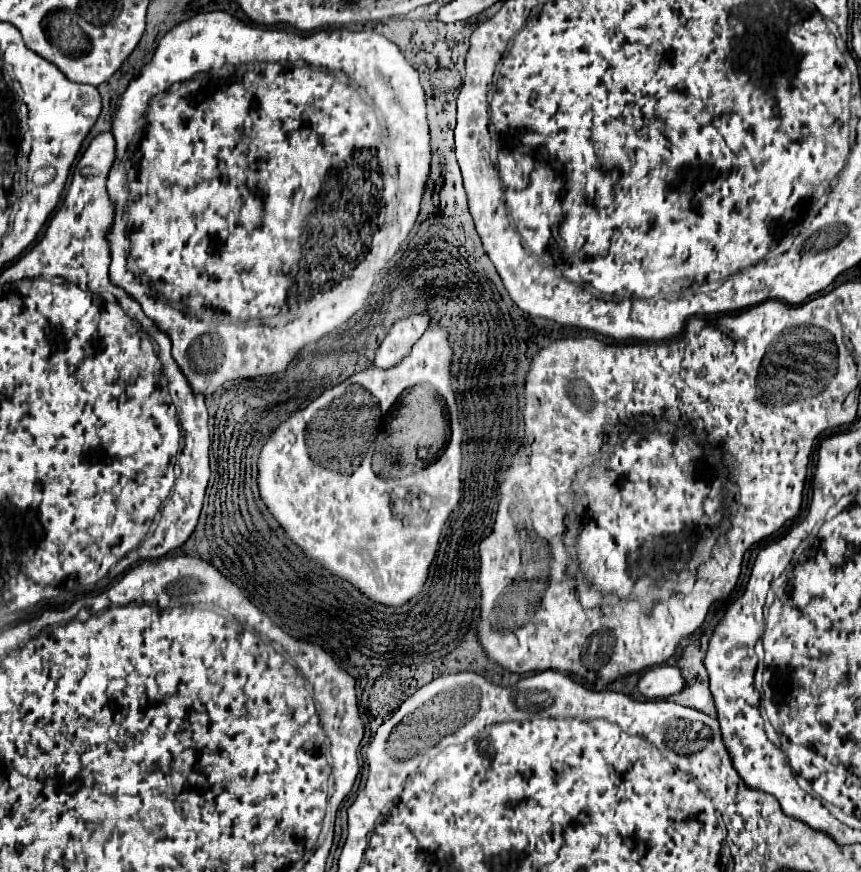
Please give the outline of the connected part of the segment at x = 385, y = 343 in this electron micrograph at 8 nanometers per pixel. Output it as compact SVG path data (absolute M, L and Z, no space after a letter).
M414 313L394 321L390 333L382 339L380 347L376 349L374 365L388 369L396 365L400 359L404 359L406 351L410 351L412 345L422 337L428 323L430 323L428 313Z

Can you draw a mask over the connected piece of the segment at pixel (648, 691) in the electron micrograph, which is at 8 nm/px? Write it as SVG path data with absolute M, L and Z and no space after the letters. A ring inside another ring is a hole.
M662 665L648 669L638 679L638 691L648 699L660 699L680 693L684 687L684 679L676 667Z

